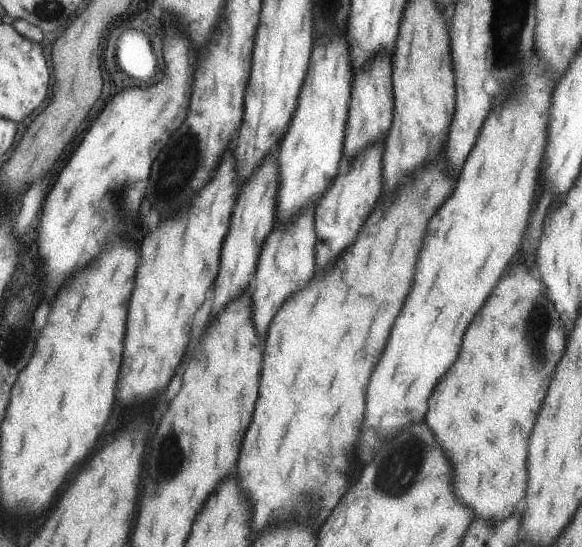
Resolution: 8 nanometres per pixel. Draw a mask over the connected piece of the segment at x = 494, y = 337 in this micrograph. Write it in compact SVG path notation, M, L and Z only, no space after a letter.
M524 265L508 267L504 279L500 279L500 287L492 291L492 299L484 303L484 311L480 311L476 323L468 327L464 347L460 347L460 359L452 363L452 371L440 379L440 387L436 387L432 399L428 399L426 423L432 427L436 439L440 439L440 447L444 447L444 455L448 455L448 461L452 463L456 475L452 485L455 497L476 511L475 518L488 523L496 524L506 519L524 495L528 435L544 399L556 359L560 359L564 351L566 329L554 304L546 297L546 289L541 279L532 277L527 269L524 273Z

